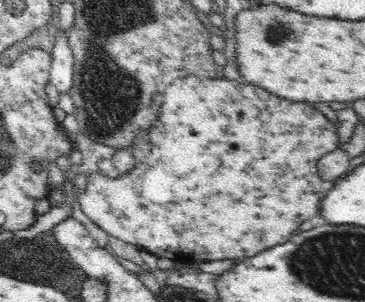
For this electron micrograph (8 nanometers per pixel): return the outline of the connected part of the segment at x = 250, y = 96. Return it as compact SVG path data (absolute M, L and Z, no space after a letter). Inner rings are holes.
M190 74L188 77L184 77L184 79L176 79L174 83L170 83L168 87L166 87L166 91L162 93L162 107L160 107L160 113L158 113L158 119L156 119L156 123L149 128L150 133L148 133L148 137L150 137L150 161L148 163L136 162L136 165L132 167L128 172L121 173L119 177L109 177L103 174L99 174L98 172L90 174L87 177L87 183L84 190L77 191L77 201L80 204L81 210L95 223L98 227L101 227L106 233L125 241L126 243L131 243L132 245L136 245L140 249L147 250L149 253L156 255L159 258L167 258L172 261L182 261L187 263L188 261L196 261L197 263L204 261L213 261L213 260L224 260L224 259L238 259L238 255L242 255L242 257L253 257L254 255L265 251L272 246L283 244L286 241L289 241L292 234L295 234L296 231L299 230L300 221L304 221L306 217L310 219L310 217L314 217L316 215L316 211L314 211L314 207L318 209L318 205L320 205L320 199L322 199L322 195L326 193L326 190L329 188L324 187L324 181L316 175L316 167L318 166L317 160L325 155L326 153L338 149L338 144L342 142L342 139L339 139L339 135L337 134L337 129L333 123L331 123L326 116L322 114L319 110L317 110L313 105L306 102L298 102L298 101L290 101L289 99L280 97L276 94L270 93L268 90L257 86L256 84L250 84L247 82L237 82L235 80L226 79L206 79L204 77ZM266 195L270 195L270 199L274 197L274 205L266 205Z

